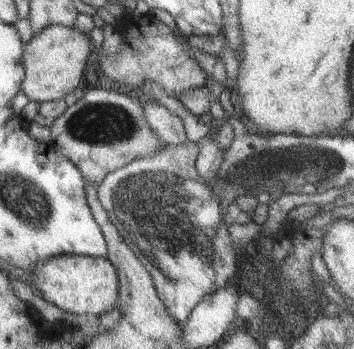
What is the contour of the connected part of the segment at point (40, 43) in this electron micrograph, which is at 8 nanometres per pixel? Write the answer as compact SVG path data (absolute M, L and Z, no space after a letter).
M62 24L44 27L40 35L24 44L22 62L25 71L21 91L36 102L64 99L74 89L83 86L83 70L90 51L90 40L86 33Z

